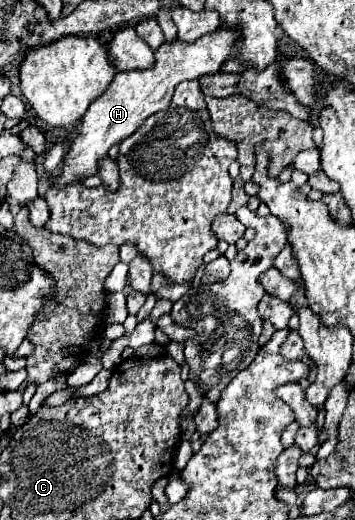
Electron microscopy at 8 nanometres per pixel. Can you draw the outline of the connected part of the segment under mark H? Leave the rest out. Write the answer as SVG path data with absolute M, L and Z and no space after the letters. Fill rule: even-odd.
M219 28L191 44L185 44L181 40L165 42L155 50L155 64L151 68L119 72L117 78L113 78L113 86L109 86L109 90L105 90L105 94L101 94L101 98L97 98L85 112L85 118L79 124L79 136L65 156L57 184L67 186L75 180L97 174L97 160L103 158L113 144L119 144L127 136L131 136L151 114L169 108L173 90L179 82L197 80L199 76L219 72L221 64L231 56L237 38L241 38L237 30Z

